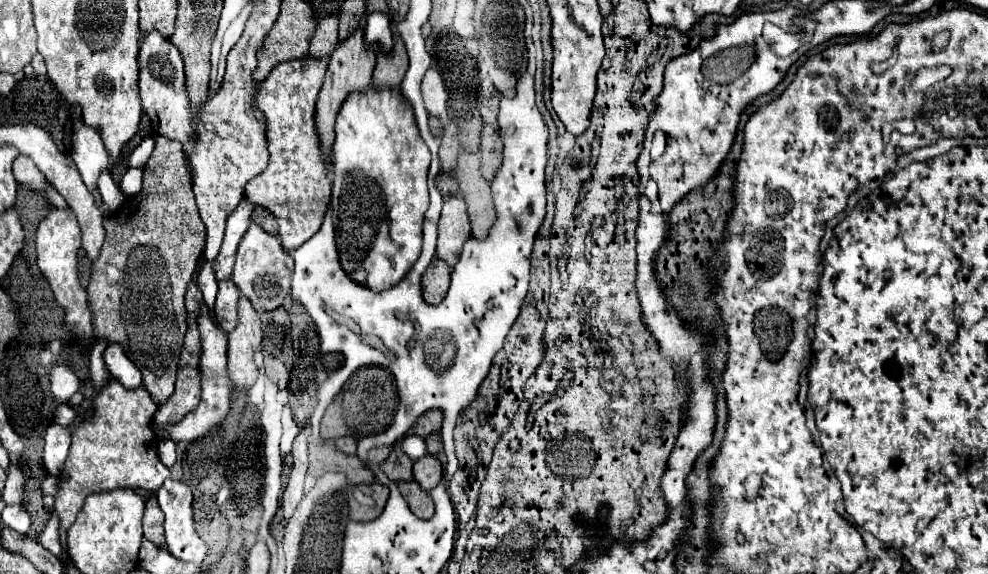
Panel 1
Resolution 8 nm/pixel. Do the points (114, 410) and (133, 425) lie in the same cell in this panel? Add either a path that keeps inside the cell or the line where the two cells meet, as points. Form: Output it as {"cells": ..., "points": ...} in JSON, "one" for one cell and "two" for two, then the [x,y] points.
{"cells":"one","points":[[122,430]]}

